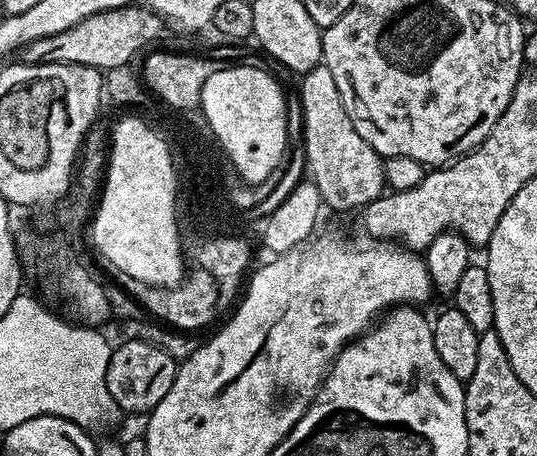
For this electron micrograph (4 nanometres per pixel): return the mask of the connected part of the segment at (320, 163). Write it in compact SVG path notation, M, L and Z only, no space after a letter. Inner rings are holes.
M323 66L311 68L303 73L300 80L300 104L304 107L304 156L308 159L310 180L318 188L318 194L323 200L325 209L333 208L336 212L348 212L351 208L363 209L364 205L374 202L385 195L384 160L377 152L354 130L354 122L350 122L350 114L340 101L338 86L334 86L334 78L330 70Z

